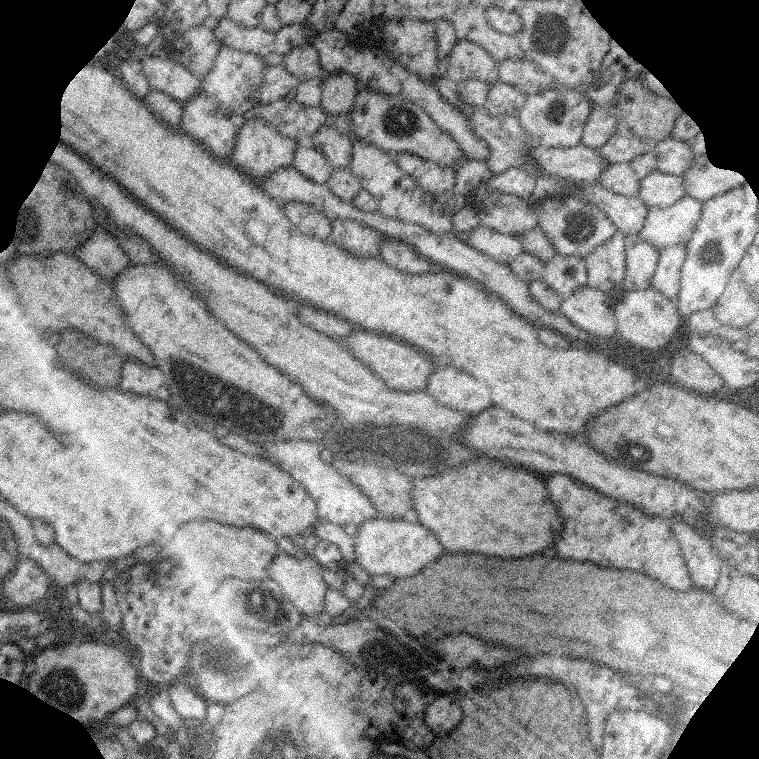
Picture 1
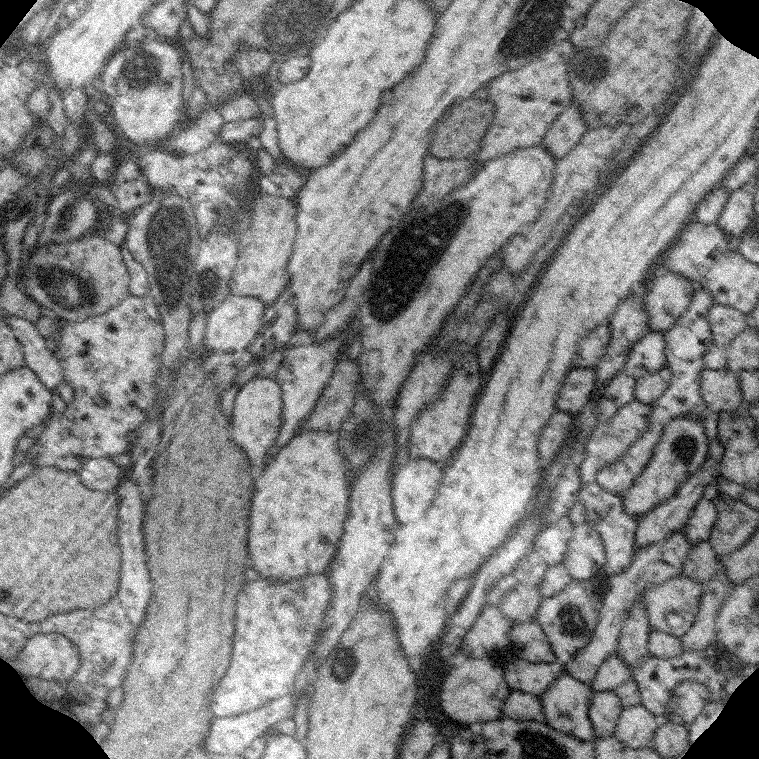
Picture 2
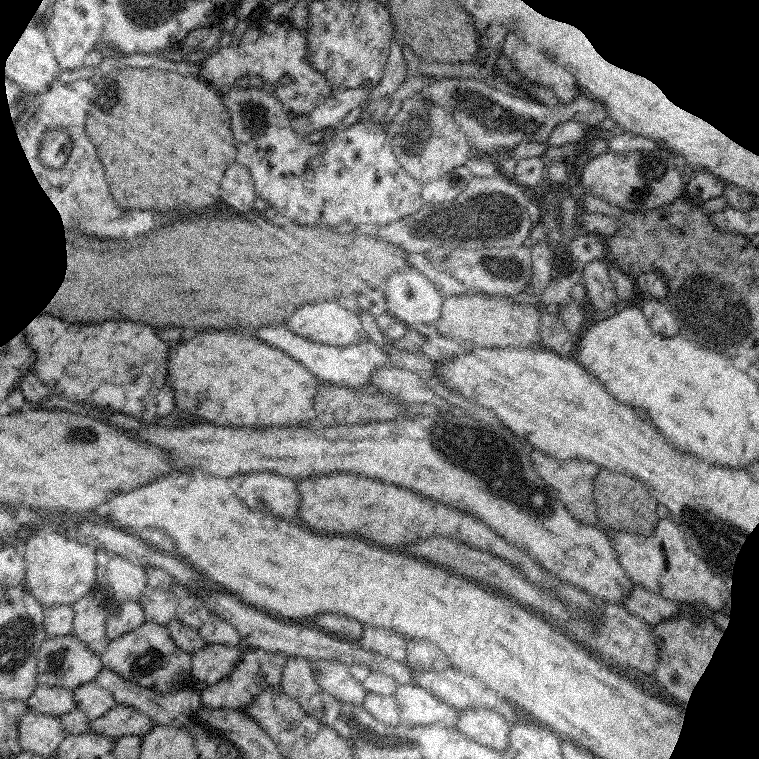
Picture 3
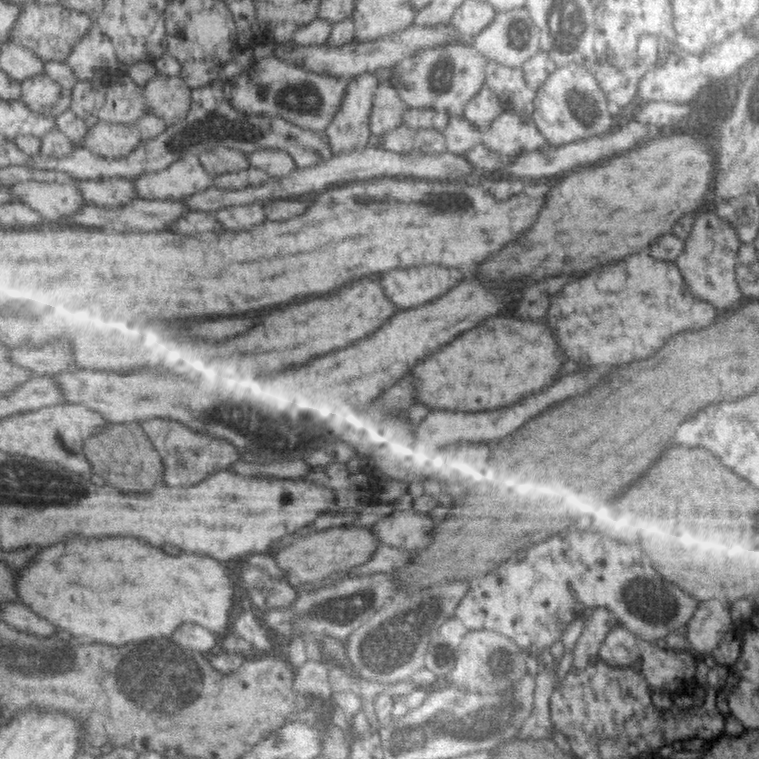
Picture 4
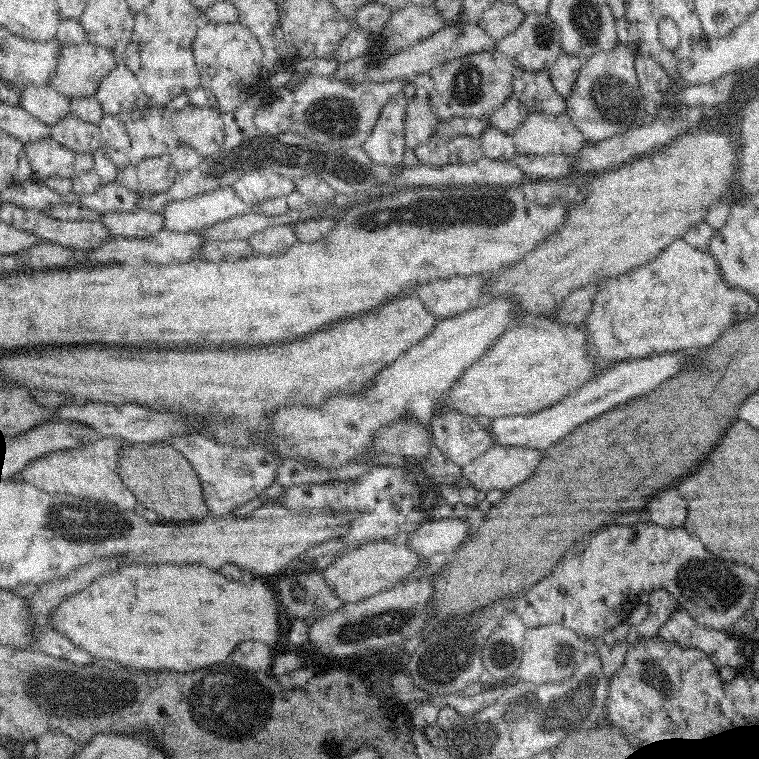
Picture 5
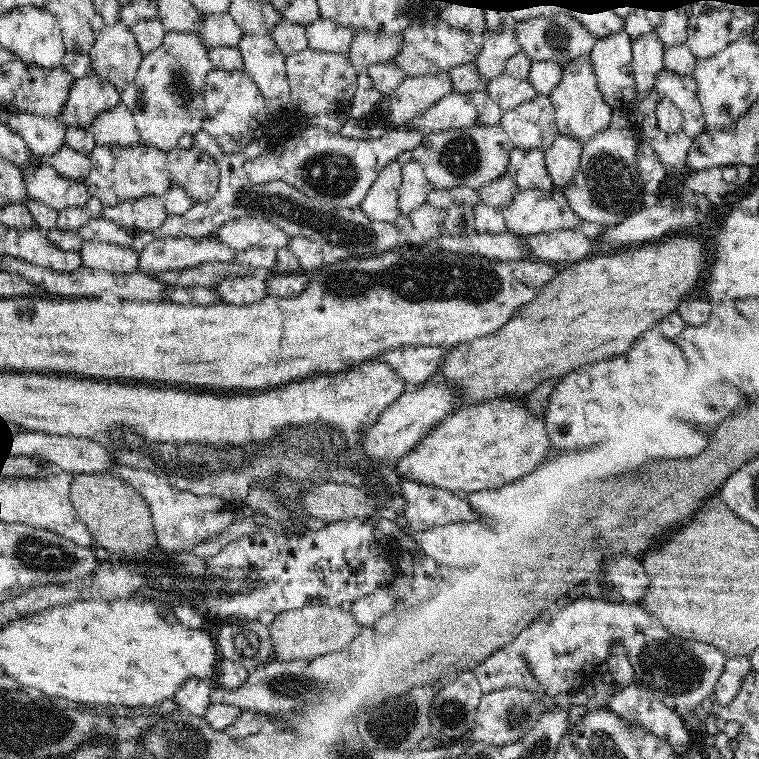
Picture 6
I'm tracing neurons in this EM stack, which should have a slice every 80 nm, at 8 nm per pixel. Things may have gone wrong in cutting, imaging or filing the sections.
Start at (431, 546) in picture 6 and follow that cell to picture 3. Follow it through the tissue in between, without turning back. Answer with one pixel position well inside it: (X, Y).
(328, 322)

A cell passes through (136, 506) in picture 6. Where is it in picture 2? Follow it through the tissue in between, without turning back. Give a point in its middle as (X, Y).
(462, 128)

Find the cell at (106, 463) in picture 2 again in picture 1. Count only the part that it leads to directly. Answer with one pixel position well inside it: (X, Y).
(443, 714)

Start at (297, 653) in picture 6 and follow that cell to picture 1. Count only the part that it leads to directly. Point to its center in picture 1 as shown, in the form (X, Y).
(225, 553)

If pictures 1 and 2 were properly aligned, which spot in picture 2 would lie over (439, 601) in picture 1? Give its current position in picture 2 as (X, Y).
(201, 472)

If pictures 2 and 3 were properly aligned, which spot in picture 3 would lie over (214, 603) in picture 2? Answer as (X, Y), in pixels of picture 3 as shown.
(122, 302)

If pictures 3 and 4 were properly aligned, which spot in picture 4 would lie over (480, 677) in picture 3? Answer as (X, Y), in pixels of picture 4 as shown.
(150, 237)

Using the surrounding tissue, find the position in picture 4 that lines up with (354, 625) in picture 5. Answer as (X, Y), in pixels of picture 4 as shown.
(293, 612)

